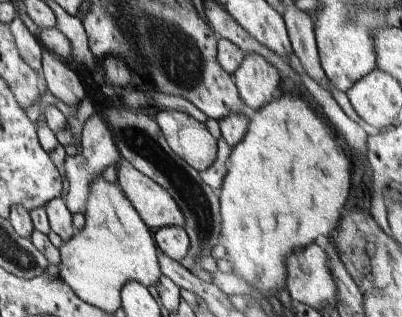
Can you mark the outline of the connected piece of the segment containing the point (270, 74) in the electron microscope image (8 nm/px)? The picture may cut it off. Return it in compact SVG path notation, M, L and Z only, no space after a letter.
M255 52L245 53L243 61L232 76L238 94L250 111L263 107L280 91L282 77L279 70Z

